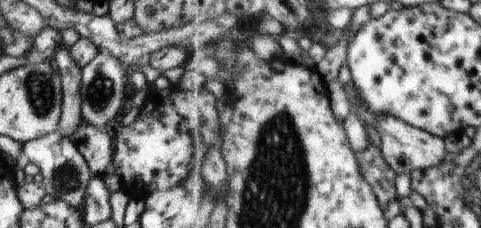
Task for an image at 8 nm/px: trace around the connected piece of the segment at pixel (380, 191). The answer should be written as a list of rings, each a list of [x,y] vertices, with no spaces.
[[[371,142],[365,151],[358,153],[358,158],[365,179],[369,180],[369,185],[377,192],[377,199],[380,199],[381,205],[387,211],[389,205],[399,199],[397,171],[385,159],[382,147],[377,147],[375,143]]]

